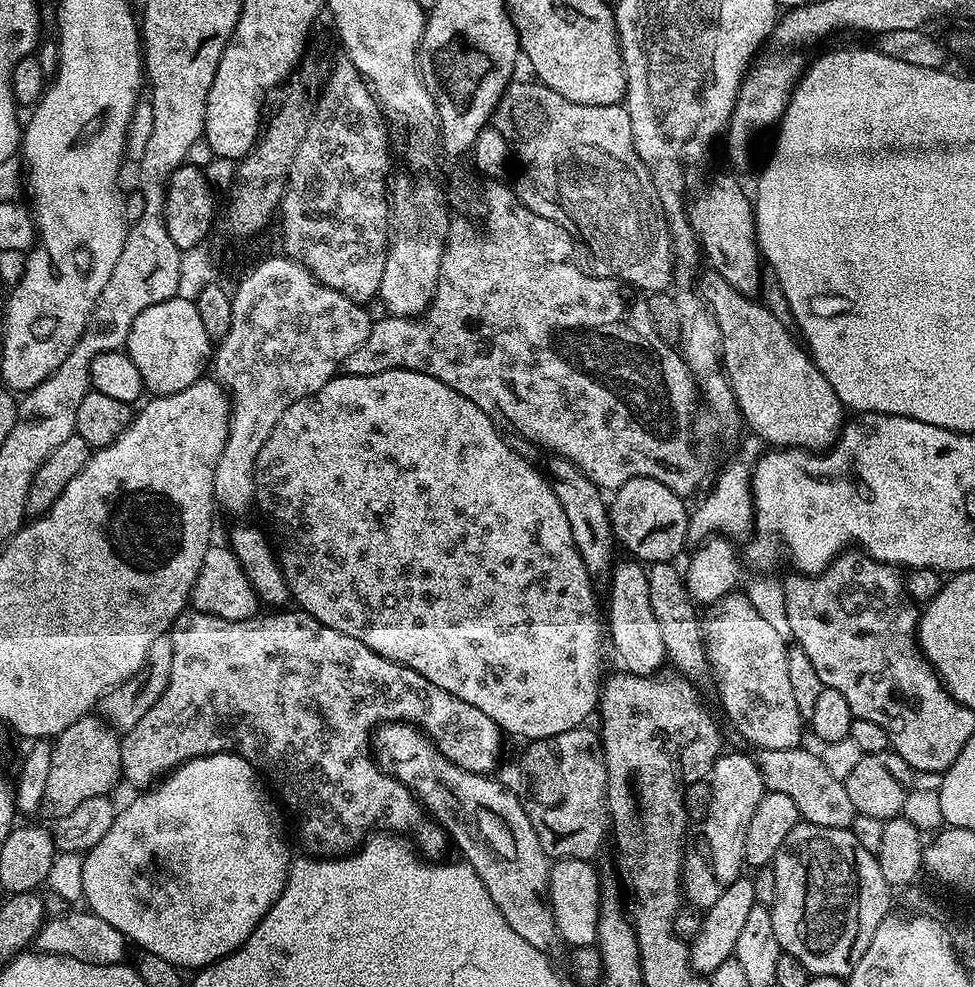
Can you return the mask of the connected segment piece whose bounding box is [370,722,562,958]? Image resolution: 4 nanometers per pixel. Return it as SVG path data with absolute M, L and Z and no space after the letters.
M393 722L391 724L377 724L370 741L372 755L380 771L387 776L392 776L402 782L411 790L426 809L427 815L435 820L448 834L448 839L461 852L463 859L482 878L482 886L494 898L494 906L502 910L502 918L510 922L510 927L515 930L534 950L543 952L549 957L556 958L562 949L560 932L554 922L552 903L548 897L548 870L549 857L545 856L542 846L538 842L538 834L534 834L534 826L528 817L527 807L504 784L492 780L491 775L482 772L462 770L450 758L446 758L434 746L428 735L415 724Z

